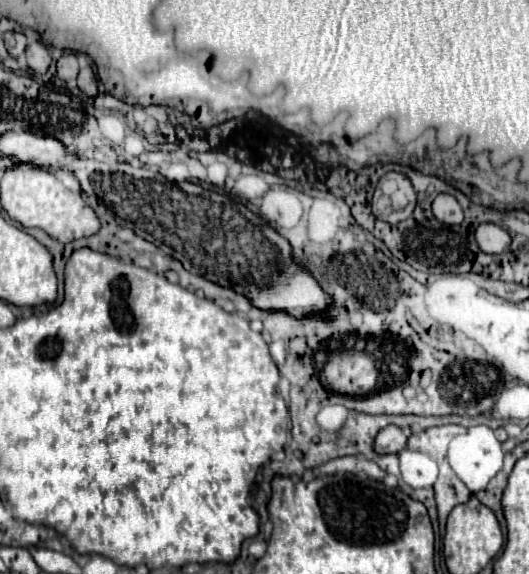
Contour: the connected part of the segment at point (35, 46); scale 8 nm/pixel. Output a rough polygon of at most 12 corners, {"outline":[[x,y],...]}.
{"outline":[[41,42],[27,46],[27,64],[37,74],[51,64]]}

